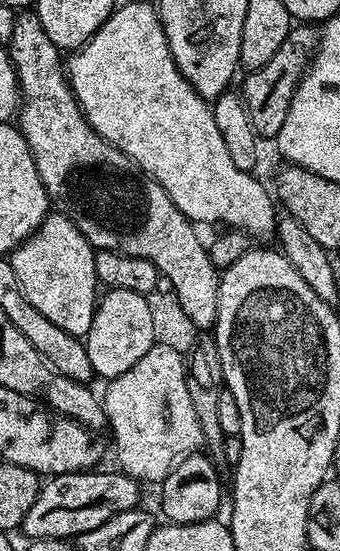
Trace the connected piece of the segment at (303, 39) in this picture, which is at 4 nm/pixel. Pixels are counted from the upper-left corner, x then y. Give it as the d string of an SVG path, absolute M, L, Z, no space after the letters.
M306 22L299 23L291 27L288 38L284 38L280 50L276 50L275 56L268 61L268 66L260 66L260 70L245 77L247 80L246 86L242 88L243 99L253 120L253 128L257 130L259 137L277 137L280 126L284 126L284 118L288 118L288 110L292 106L298 84L310 71L319 47L319 29Z

